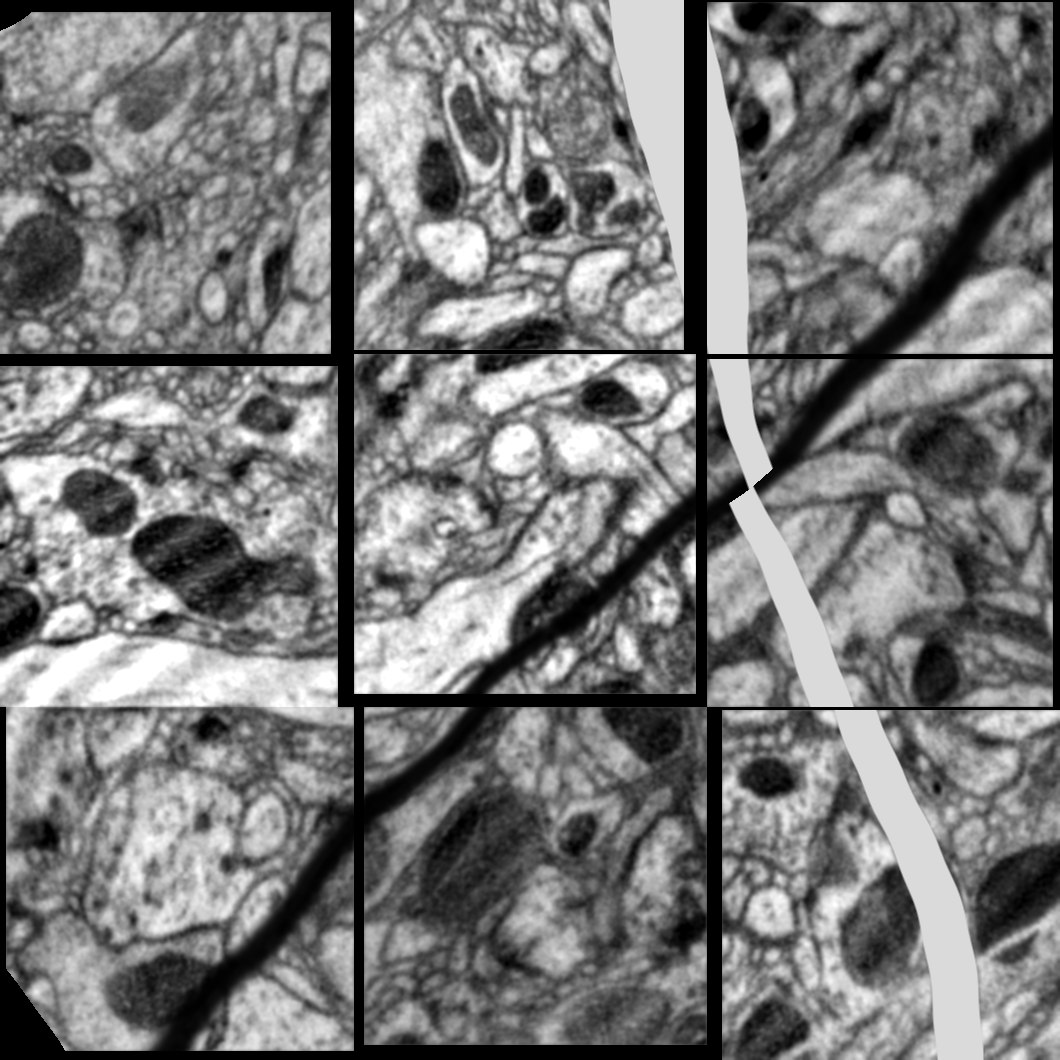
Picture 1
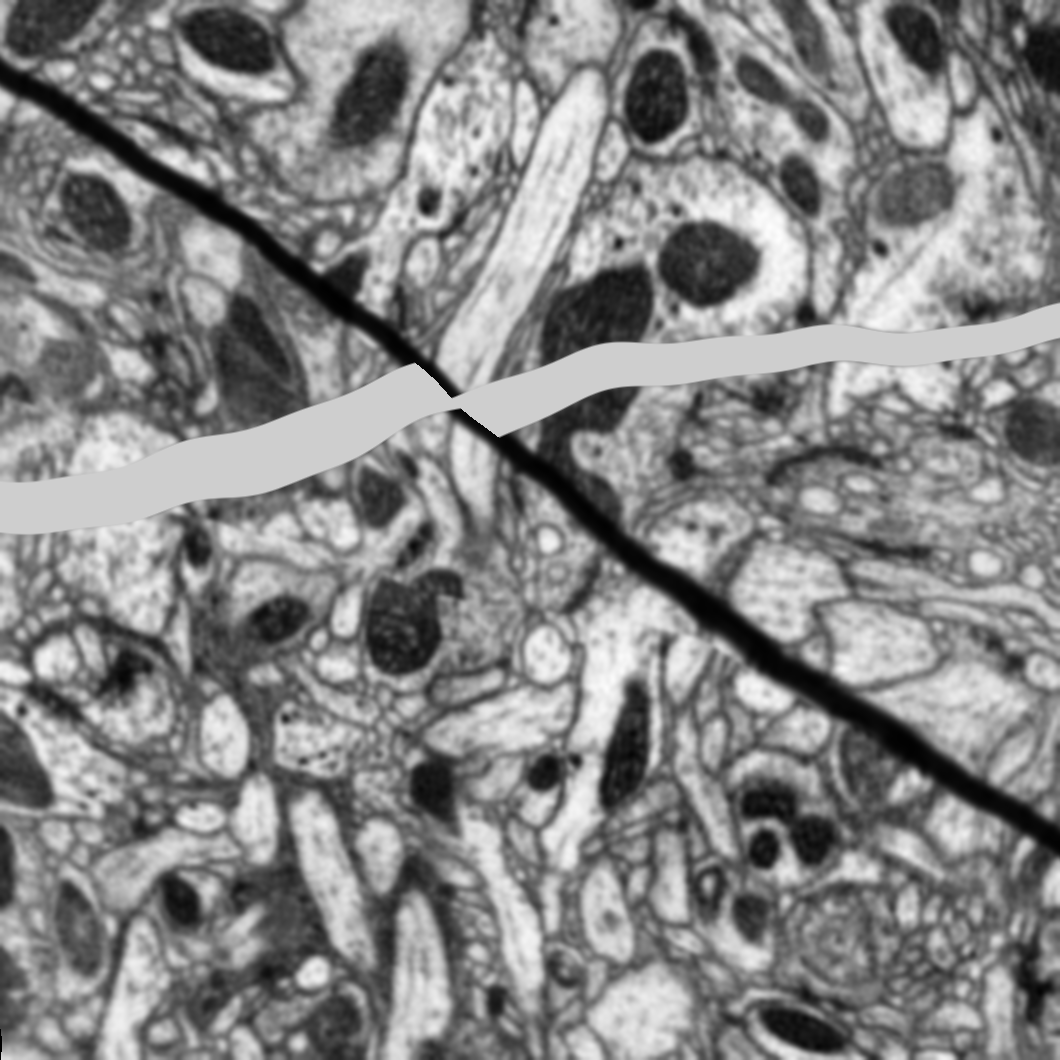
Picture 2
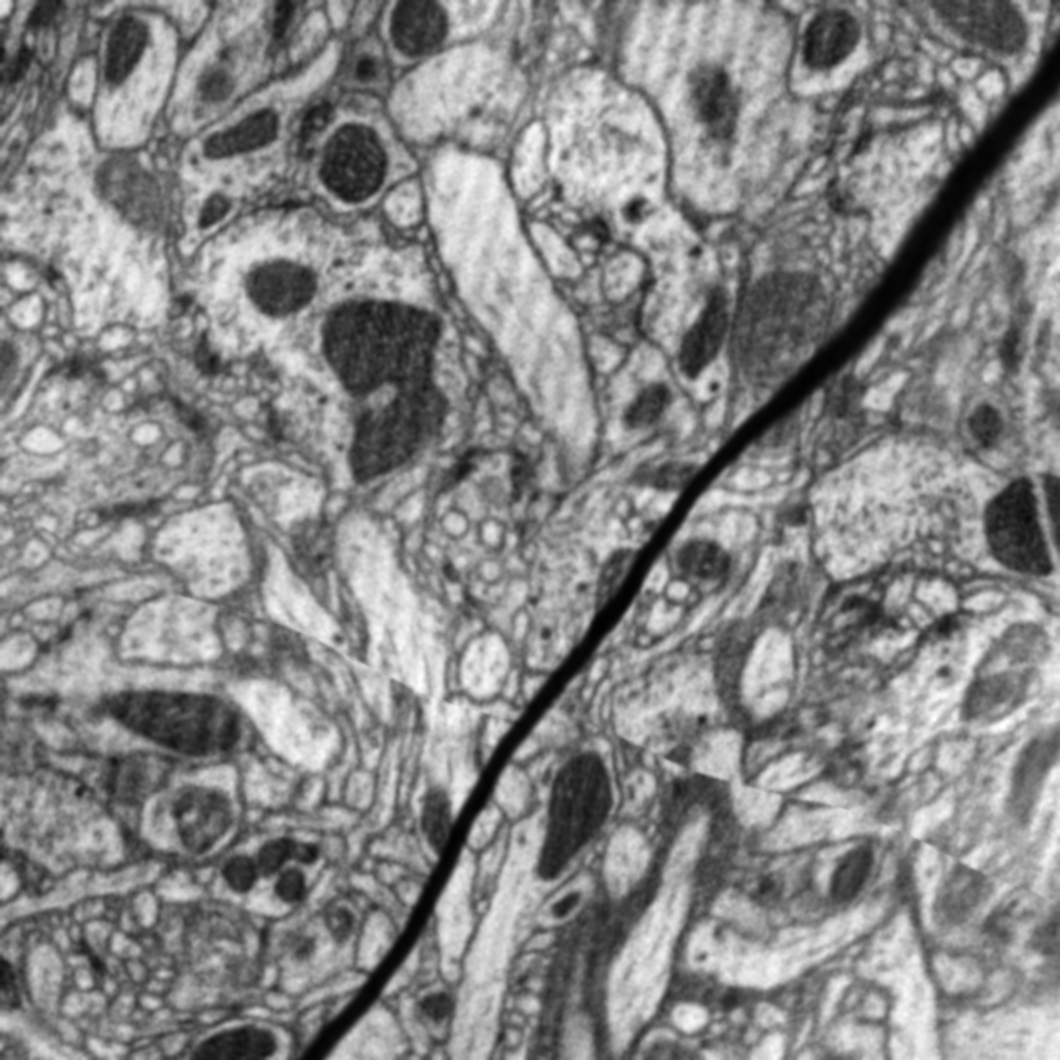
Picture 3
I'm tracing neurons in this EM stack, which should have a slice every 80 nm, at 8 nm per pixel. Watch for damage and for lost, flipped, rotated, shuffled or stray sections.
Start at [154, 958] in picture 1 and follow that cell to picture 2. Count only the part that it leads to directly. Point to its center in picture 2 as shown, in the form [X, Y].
[382, 45]

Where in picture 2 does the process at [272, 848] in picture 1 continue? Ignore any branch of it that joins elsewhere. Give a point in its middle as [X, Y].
[423, 259]

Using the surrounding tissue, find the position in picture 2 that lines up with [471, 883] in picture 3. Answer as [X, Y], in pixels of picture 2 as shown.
[536, 855]

